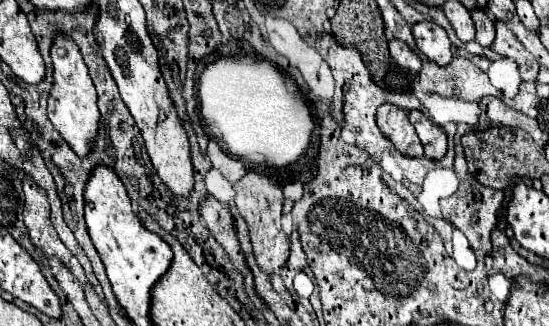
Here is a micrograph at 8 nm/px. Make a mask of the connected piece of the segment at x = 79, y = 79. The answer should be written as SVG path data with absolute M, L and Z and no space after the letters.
M57 34L57 38L53 38L51 62L53 62L53 88L47 100L49 120L55 126L55 130L63 136L63 140L71 146L71 150L77 156L85 156L97 134L99 110L97 110L95 86L87 74L87 66L81 58L77 44L71 38L65 38L65 34Z

